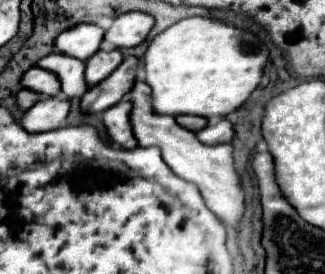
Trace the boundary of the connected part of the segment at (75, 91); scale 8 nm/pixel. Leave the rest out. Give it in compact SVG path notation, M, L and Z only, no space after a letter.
M52 53L44 59L40 59L38 63L42 69L54 71L62 83L62 91L64 95L72 97L82 97L88 91L88 83L84 77L84 61L74 59L70 55L64 53Z

